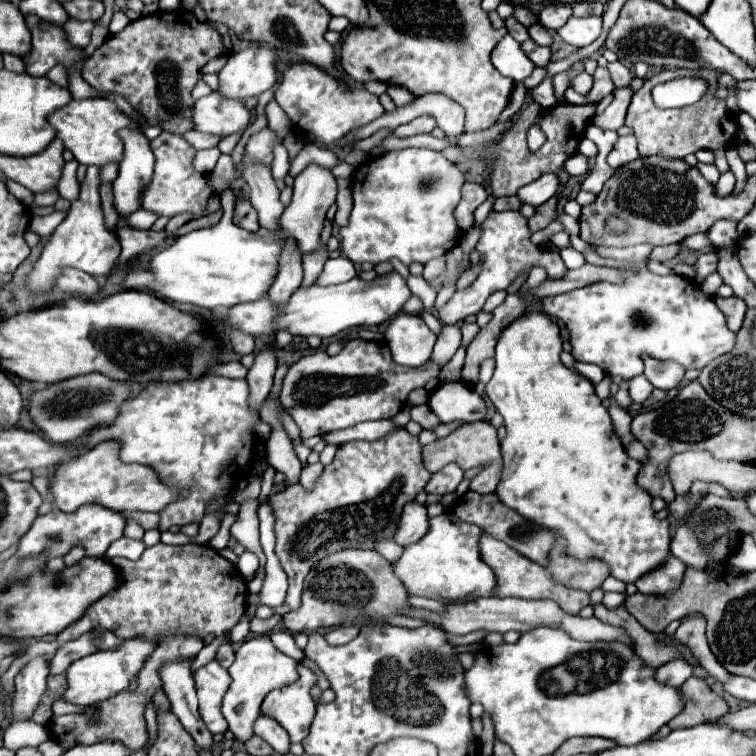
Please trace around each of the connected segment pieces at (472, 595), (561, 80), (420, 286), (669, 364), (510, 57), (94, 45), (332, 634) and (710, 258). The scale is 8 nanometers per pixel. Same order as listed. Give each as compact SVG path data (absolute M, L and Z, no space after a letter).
M443 512L429 518L429 530L423 540L405 546L401 558L393 562L393 572L399 576L409 596L425 596L439 602L461 602L491 596L495 574L479 556L479 534L475 524L455 520L453 512Z
M561 72L561 74L555 74L553 76L553 90L555 90L555 96L557 96L557 102L561 104L563 102L563 92L567 90L567 74Z
M409 276L407 286L409 286L409 290L423 302L425 310L431 310L431 308L433 308L433 302L435 302L437 292L435 292L421 276Z
M647 358L645 360L645 372L643 376L661 390L671 390L677 388L685 376L685 368L681 364L675 364L673 360L655 360Z
M509 34L493 48L491 64L501 64L501 74L513 78L515 82L523 82L535 68L535 64L521 50L521 44Z
M94 22L91 41L87 48L83 50L83 54L89 58L89 56L91 56L91 54L93 54L93 52L107 39L109 33L108 27L103 27L99 25L98 22Z
M357 626L334 628L326 634L325 638L331 645L343 645L356 638L359 631Z
M715 252L701 254L701 256L699 256L699 260L695 262L697 276L709 276L709 274L717 272L717 262L719 262L719 256L717 256Z

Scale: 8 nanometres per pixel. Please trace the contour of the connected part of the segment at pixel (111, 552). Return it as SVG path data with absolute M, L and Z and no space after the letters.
M127 536L115 540L107 552L105 552L105 558L115 558L115 556L123 556L123 558L129 558L129 560L137 560L145 550L145 544L141 540L131 540Z

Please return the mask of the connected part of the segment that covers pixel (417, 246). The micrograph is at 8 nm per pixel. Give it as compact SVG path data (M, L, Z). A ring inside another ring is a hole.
M405 148L385 152L361 166L357 166L353 176L353 210L349 216L349 226L341 228L341 250L353 264L379 264L385 260L401 260L405 266L414 262L425 264L433 258L445 256L451 248L459 244L459 226L455 224L455 208L461 200L461 188L465 184L465 174L457 164L449 162L441 152L425 148Z

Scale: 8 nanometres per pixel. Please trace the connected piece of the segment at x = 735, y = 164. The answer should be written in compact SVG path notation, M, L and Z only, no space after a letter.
M734 146L727 147L725 156L729 165L729 169L733 172L736 178L736 184L733 193L739 193L745 185L747 179L747 172L745 162L741 160L738 152Z

